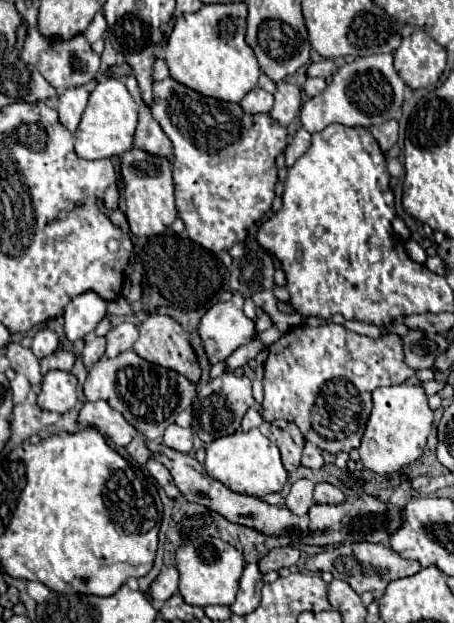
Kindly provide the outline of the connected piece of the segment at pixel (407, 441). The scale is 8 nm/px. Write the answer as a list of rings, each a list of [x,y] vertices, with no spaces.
[[[404,382],[398,386],[376,388],[372,392],[372,412],[358,448],[360,458],[366,468],[376,474],[396,472],[406,468],[422,456],[426,438],[432,428],[432,410],[424,388],[418,382]]]

